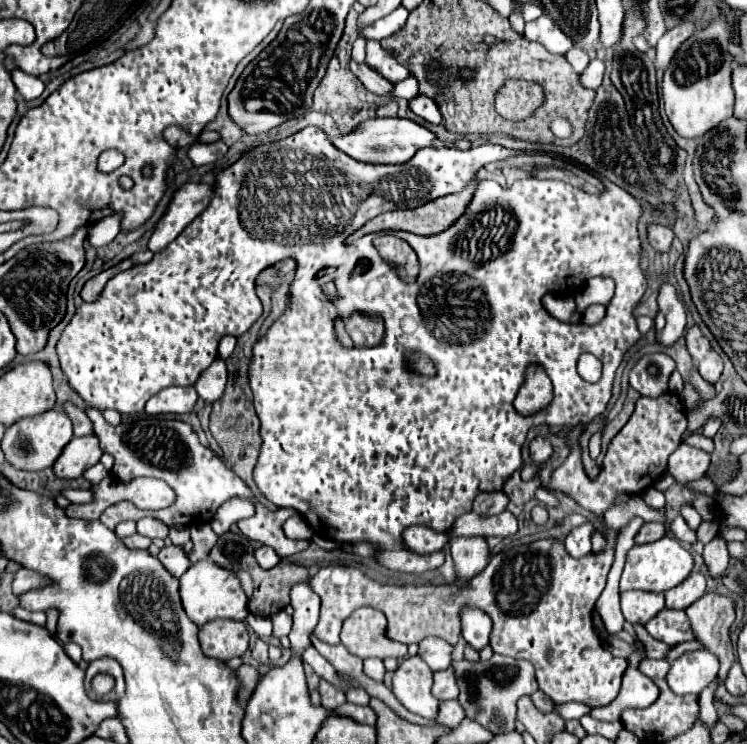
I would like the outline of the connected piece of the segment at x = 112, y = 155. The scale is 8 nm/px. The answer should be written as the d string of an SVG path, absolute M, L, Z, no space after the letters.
M106 150L98 158L98 168L100 168L100 172L106 172L106 174L114 172L122 164L124 164L124 156L120 152L116 152L116 150Z

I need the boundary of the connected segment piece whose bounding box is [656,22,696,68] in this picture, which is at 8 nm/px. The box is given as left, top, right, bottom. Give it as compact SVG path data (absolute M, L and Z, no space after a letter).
M680 22L672 30L668 30L656 44L656 66L666 68L670 64L670 60L674 58L676 50L680 48L680 44L684 40L688 40L694 32L696 32L694 22Z

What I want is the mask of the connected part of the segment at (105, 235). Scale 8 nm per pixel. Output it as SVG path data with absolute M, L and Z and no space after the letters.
M114 214L88 226L88 240L94 248L100 248L100 246L110 244L118 232L120 232L120 216Z

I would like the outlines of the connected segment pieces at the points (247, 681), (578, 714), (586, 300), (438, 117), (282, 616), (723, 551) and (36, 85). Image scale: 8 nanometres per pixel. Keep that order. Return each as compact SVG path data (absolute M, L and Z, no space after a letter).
M244 664L242 668L238 668L238 678L240 678L242 684L244 684L244 688L240 690L240 700L246 702L246 700L250 698L250 694L252 694L252 690L256 688L258 680L260 680L258 670L256 670L254 666L250 666L250 664Z
M568 702L568 704L562 704L562 706L556 706L558 714L564 718L564 720L572 720L572 718L582 718L586 714L586 710L592 710L588 704L578 704L578 702Z
M590 278L586 282L582 294L578 294L578 298L576 298L578 312L584 312L592 304L608 304L612 296L614 296L612 278Z
M416 96L416 98L410 100L410 108L412 108L412 112L416 112L426 122L442 124L442 114L440 114L438 106L434 104L434 100L430 100L426 96Z
M284 610L276 612L274 616L270 616L270 620L272 620L272 624L274 624L274 636L276 636L276 638L282 638L282 636L288 636L288 634L290 634L292 618L290 618Z
M716 536L710 544L704 546L704 564L708 568L708 574L716 580L722 580L726 570L728 570L728 564L730 564L730 558L728 558L728 548L726 548L726 542Z
M12 72L12 80L14 80L14 84L16 84L16 88L18 88L18 92L22 94L22 98L24 100L34 100L34 98L38 98L42 92L44 92L44 84L42 84L42 80L38 80L36 76L32 76L32 74L26 74L26 72Z

